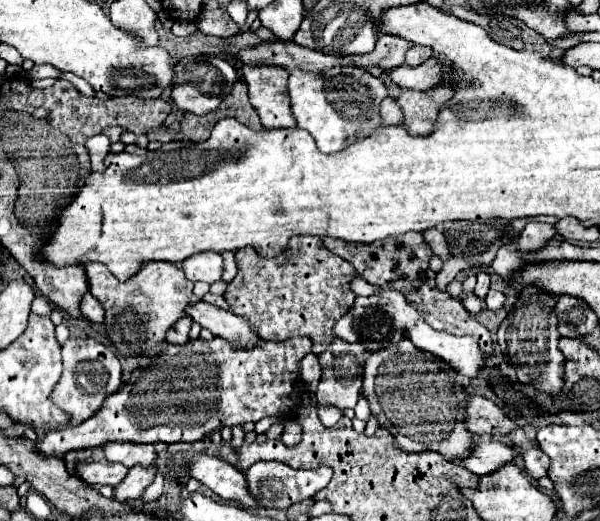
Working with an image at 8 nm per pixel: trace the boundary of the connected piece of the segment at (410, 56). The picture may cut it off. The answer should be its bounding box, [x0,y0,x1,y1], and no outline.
[406,45,432,65]

